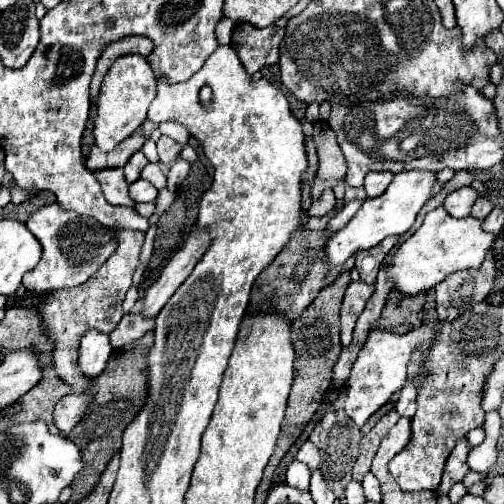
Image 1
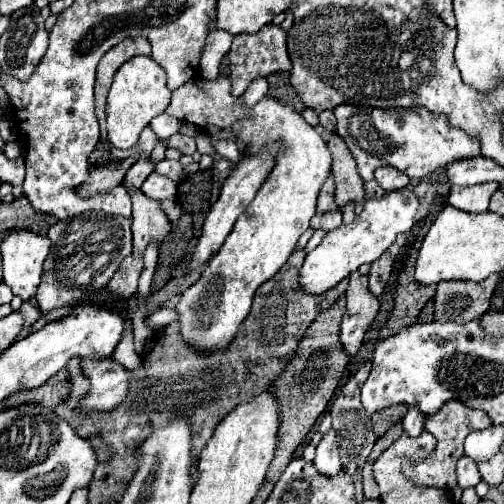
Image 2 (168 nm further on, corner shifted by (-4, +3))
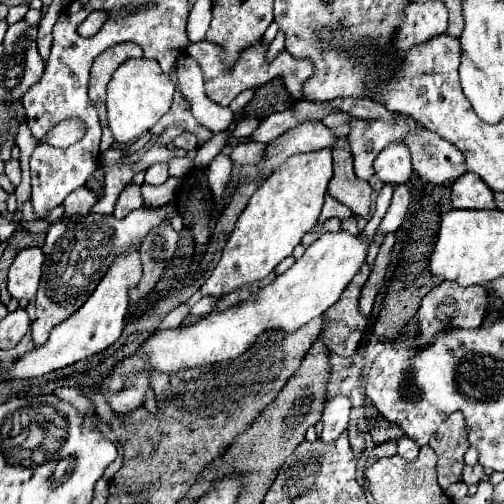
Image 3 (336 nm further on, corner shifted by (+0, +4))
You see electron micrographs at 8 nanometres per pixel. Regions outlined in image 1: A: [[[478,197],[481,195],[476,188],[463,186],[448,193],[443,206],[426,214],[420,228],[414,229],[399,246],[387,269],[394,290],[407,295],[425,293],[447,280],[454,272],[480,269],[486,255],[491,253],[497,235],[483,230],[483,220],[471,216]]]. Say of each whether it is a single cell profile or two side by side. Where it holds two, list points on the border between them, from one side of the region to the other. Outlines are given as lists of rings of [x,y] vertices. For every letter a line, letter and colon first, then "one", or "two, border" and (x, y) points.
A: two, border (442, 207), (454, 217), (470, 215)

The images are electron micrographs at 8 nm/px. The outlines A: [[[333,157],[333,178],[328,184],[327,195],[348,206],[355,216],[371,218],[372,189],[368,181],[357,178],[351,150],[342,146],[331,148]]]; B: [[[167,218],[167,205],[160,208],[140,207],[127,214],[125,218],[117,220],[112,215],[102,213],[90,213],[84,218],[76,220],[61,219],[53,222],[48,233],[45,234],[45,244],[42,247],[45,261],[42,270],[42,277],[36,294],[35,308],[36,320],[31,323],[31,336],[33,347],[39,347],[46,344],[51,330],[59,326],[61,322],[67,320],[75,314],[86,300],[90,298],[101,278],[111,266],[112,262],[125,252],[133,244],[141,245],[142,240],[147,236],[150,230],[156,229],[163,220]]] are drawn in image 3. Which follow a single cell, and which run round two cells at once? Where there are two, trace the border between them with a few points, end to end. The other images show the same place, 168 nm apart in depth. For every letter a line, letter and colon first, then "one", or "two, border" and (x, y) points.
A: one
B: one

